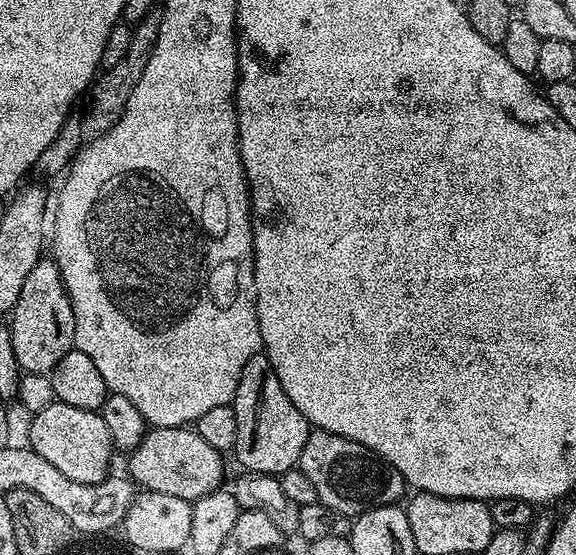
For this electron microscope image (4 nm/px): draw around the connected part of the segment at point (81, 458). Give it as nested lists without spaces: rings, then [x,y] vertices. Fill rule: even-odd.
[[[54,402],[43,410],[32,413],[29,424],[28,447],[39,458],[47,458],[71,482],[98,484],[111,475],[109,463],[115,457],[111,434],[107,434],[107,425],[103,423],[100,411],[79,410],[79,406],[67,406]]]

